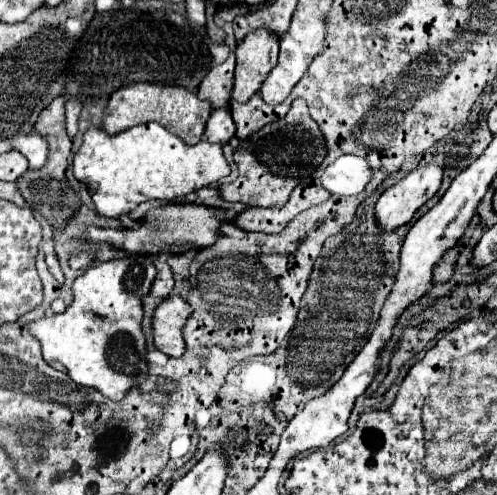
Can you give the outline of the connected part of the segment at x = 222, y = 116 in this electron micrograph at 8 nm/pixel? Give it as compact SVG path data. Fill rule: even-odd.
M215 108L211 112L211 118L205 128L205 140L225 144L225 142L229 142L229 138L233 138L233 134L235 134L235 122L233 122L229 110Z

